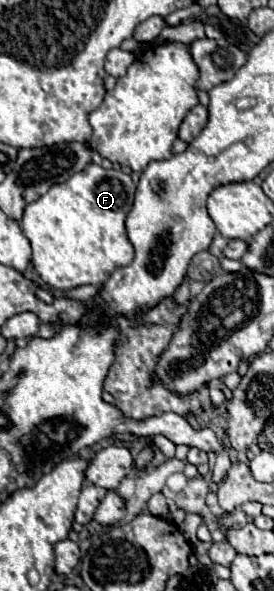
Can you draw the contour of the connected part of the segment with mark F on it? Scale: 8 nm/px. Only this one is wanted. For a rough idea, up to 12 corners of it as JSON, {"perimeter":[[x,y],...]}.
{"perimeter":[[96,163],[30,203],[20,227],[50,287],[130,265],[136,185]]}

